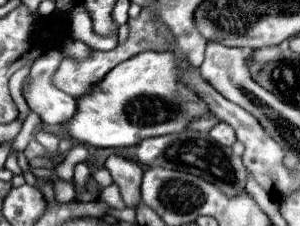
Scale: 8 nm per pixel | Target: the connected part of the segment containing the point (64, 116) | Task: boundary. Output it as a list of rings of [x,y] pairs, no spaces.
[[[56,48],[32,64],[30,88],[24,94],[30,110],[34,110],[46,124],[66,124],[76,114],[76,98],[52,86],[50,76],[58,68],[64,54]]]

